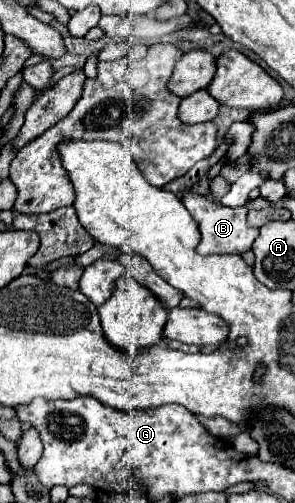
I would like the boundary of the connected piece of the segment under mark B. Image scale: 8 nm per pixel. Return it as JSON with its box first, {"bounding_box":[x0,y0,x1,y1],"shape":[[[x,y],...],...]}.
{"bounding_box":[181,190,259,254],"shape":[[[191,190],[183,192],[181,200],[199,224],[199,232],[201,232],[201,242],[197,246],[199,254],[243,254],[243,252],[251,250],[259,230],[251,228],[247,224],[247,212],[249,210],[245,206],[243,208],[227,208],[227,206],[213,202],[201,194],[191,192]]]}

